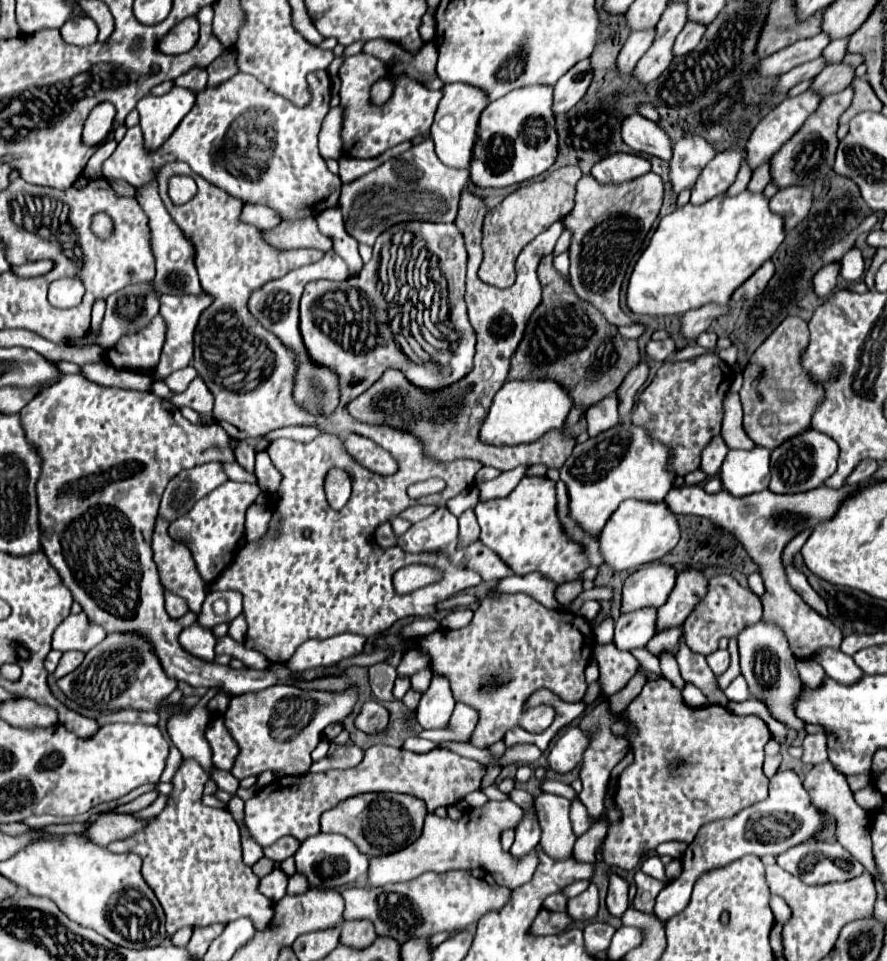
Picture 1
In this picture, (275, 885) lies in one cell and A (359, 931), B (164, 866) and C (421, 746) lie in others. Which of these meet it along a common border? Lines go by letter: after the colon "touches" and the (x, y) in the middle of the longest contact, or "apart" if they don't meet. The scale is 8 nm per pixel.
A: apart
B: touches (262, 893)
C: apart

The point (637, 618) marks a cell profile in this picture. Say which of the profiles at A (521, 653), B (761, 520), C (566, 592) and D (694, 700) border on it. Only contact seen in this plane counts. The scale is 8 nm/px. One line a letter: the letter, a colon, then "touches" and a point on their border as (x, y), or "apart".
A: apart
B: apart
C: apart
D: apart

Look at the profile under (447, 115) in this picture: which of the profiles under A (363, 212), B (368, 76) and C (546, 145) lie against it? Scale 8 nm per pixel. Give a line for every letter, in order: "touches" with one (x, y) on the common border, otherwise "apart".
A: touches (447, 164)
B: touches (435, 112)
C: touches (476, 134)

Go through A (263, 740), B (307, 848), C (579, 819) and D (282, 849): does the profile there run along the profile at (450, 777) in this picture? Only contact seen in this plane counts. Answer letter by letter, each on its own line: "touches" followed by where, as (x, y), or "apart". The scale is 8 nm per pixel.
A: touches (295, 775)
B: touches (310, 836)
C: apart
D: touches (281, 838)

